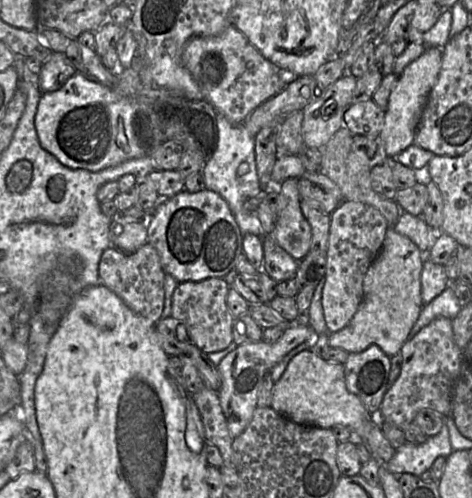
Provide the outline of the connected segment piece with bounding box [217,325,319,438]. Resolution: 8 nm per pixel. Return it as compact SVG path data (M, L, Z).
M310 325L288 327L275 343L267 343L262 340L241 344L221 360L217 366L222 379L218 393L227 427L233 438L239 436L246 429L253 417L253 413L257 408L258 391L263 376L291 350L317 336L319 335L315 333Z

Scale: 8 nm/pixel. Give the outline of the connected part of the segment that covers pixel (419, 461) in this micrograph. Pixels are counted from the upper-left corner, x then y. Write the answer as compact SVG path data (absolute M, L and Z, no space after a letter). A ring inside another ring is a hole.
M445 422L441 431L435 436L428 437L424 443L406 442L396 449L394 456L385 466L396 476L403 473L420 476L432 468L436 458L440 456L447 458L453 451Z

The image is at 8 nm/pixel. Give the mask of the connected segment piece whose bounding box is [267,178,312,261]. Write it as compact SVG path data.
M288 178L277 186L286 200L286 206L276 218L270 236L295 260L301 261L310 252L312 231L301 210L298 180Z

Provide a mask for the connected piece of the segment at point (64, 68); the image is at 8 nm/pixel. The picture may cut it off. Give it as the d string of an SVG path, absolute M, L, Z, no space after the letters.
M54 52L42 65L37 76L42 93L59 90L76 73L76 68L63 54Z

